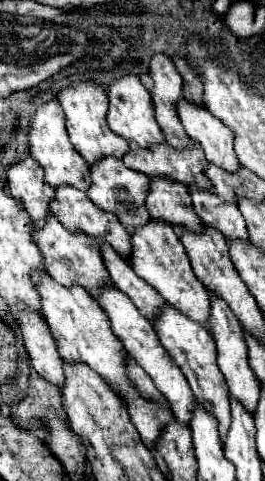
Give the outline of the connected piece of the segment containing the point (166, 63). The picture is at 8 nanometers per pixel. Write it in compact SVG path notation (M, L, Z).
M154 55L150 61L150 77L154 81L154 111L156 121L162 127L166 141L174 149L186 149L190 147L190 139L178 119L176 103L178 99L184 99L182 93L182 75L174 67L172 59L166 55Z

